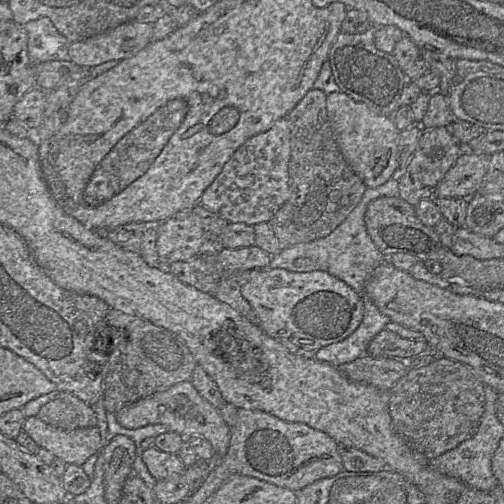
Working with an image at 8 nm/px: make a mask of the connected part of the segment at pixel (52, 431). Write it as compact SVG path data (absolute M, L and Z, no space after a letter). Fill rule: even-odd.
M33 416L26 418L23 432L40 448L47 449L67 464L82 466L89 457L102 450L97 426L62 430L43 422L38 416Z

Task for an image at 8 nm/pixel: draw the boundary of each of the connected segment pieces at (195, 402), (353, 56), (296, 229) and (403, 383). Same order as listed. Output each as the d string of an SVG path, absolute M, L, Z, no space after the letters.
M190 380L125 406L115 415L118 423L128 429L162 424L168 428L168 432L176 432L184 437L201 435L211 443L215 453L221 457L228 451L231 428L225 423L219 410L199 394Z
M371 26L365 32L358 34L341 31L330 48L328 61L339 92L347 94L355 101L365 103L377 113L393 117L402 106L400 105L402 91L411 81L391 53L376 48L375 28Z
M311 89L287 115L291 132L289 162L290 197L268 221L278 238L281 249L323 238L337 228L360 203L368 188L351 169L336 142L335 133L326 109L327 95L320 89Z
M438 355L426 366L410 368L387 394L395 431L427 459L434 459L472 437L485 407L484 383L474 369Z

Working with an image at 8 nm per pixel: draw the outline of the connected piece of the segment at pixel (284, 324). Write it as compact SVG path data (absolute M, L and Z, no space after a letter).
M281 268L252 271L241 294L254 310L258 325L272 338L289 339L303 349L316 351L344 340L362 321L362 297L326 271L299 273Z

